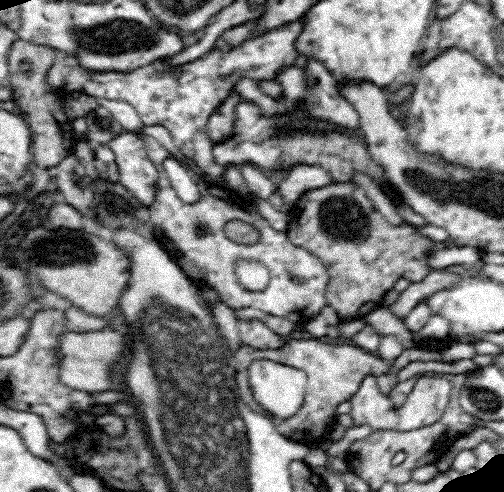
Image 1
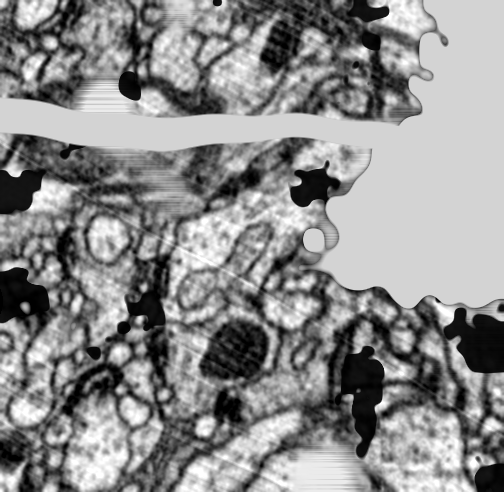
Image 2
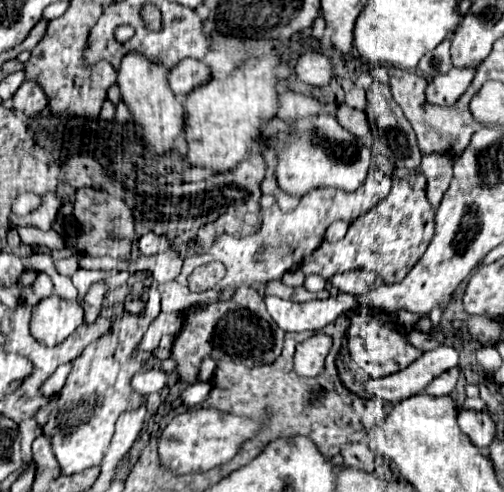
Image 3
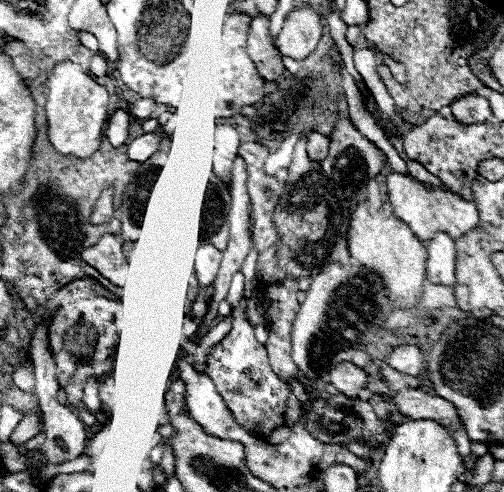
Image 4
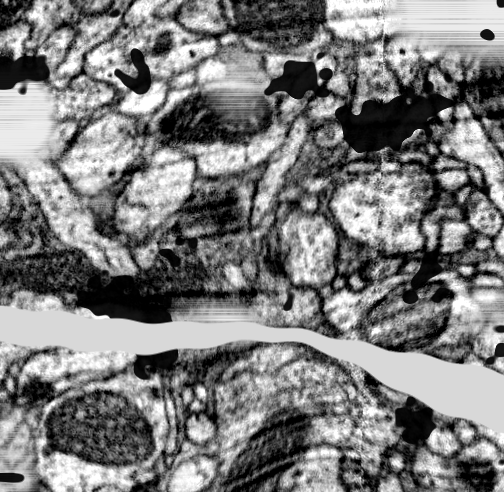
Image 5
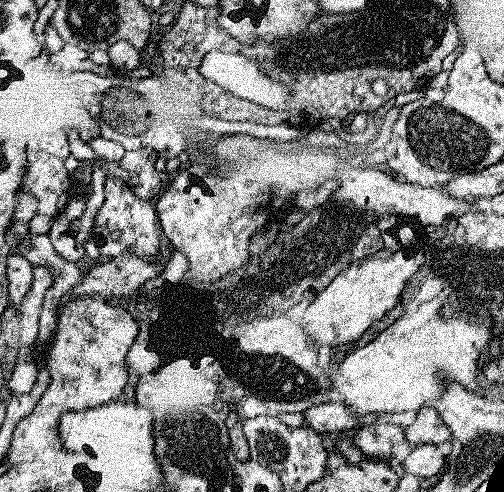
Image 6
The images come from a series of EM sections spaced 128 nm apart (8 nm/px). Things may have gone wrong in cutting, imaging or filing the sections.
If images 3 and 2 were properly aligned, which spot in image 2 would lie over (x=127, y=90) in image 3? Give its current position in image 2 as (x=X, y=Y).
(x=147, y=73)

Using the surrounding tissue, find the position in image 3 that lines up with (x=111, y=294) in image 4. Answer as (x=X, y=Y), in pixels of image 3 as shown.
(x=341, y=343)

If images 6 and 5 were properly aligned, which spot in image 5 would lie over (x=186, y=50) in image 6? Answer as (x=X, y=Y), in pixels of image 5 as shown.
(x=357, y=425)

